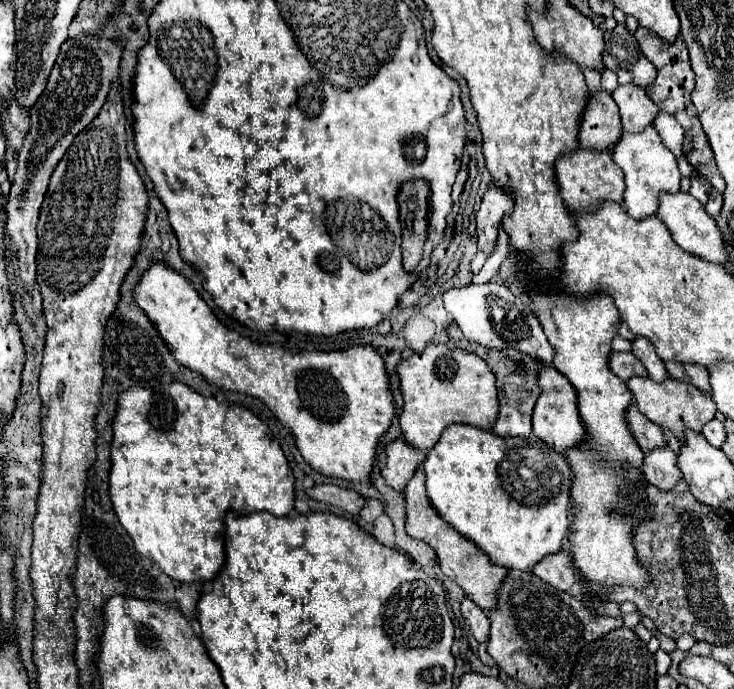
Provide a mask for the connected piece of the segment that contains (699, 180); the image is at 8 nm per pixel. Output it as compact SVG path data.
M692 172L690 180L692 180L690 194L692 194L694 198L698 198L698 200L700 200L700 204L706 204L706 200L708 200L708 194L706 194L706 190L710 188L710 184L708 184L708 182L706 182L706 178L704 178L704 176L700 176L698 172Z

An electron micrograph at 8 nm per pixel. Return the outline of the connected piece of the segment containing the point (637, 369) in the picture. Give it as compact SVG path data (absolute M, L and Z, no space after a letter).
M612 352L610 370L624 382L632 376L646 376L646 368L640 364L636 356L632 356L632 352Z

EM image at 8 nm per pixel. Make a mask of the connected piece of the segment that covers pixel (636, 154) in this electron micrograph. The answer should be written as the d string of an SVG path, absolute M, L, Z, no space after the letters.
M650 124L650 128L646 128L638 134L622 132L620 140L614 144L610 154L624 172L624 182L626 182L624 206L634 220L642 220L642 218L656 214L660 192L678 192L680 190L680 172L678 172L676 156L662 144L662 138L658 136L658 132L652 124Z

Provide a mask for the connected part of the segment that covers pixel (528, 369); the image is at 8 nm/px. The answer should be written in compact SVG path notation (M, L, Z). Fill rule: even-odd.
M450 324L448 326L448 336L454 342L456 338L456 346L464 348L466 352L478 354L494 372L496 376L496 388L498 388L498 402L500 402L500 414L496 418L496 424L492 428L494 434L498 436L530 436L532 432L532 410L534 404L540 396L540 388L538 388L538 370L536 364L528 362L528 356L524 356L518 350L486 350L482 346L472 346L460 332L458 326Z

